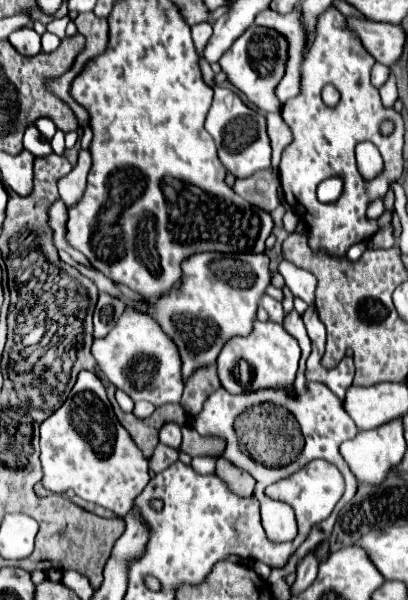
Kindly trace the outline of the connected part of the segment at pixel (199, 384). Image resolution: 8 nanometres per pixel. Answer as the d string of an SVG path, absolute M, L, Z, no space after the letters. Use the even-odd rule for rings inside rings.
M216 364L212 368L202 368L200 372L196 372L196 376L192 376L192 380L186 382L180 404L188 412L188 416L194 418L196 412L200 412L206 398L218 388L220 388L220 380L216 372Z

